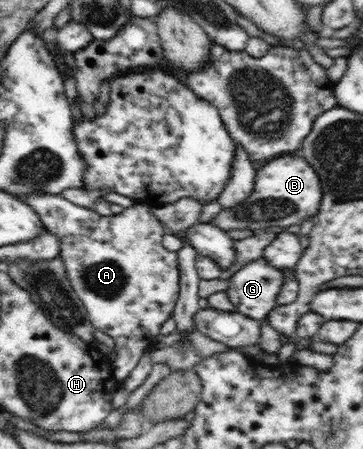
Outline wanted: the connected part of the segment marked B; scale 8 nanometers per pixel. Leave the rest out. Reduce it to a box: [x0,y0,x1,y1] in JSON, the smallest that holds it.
[212,154,322,233]

